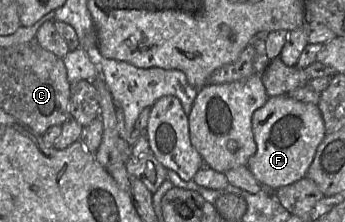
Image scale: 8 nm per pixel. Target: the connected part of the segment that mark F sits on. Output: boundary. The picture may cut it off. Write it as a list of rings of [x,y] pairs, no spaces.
[[[288,95],[270,97],[257,109],[252,116],[252,130],[257,150],[247,168],[260,183],[273,191],[306,176],[317,147],[326,135],[318,105],[300,102]]]

